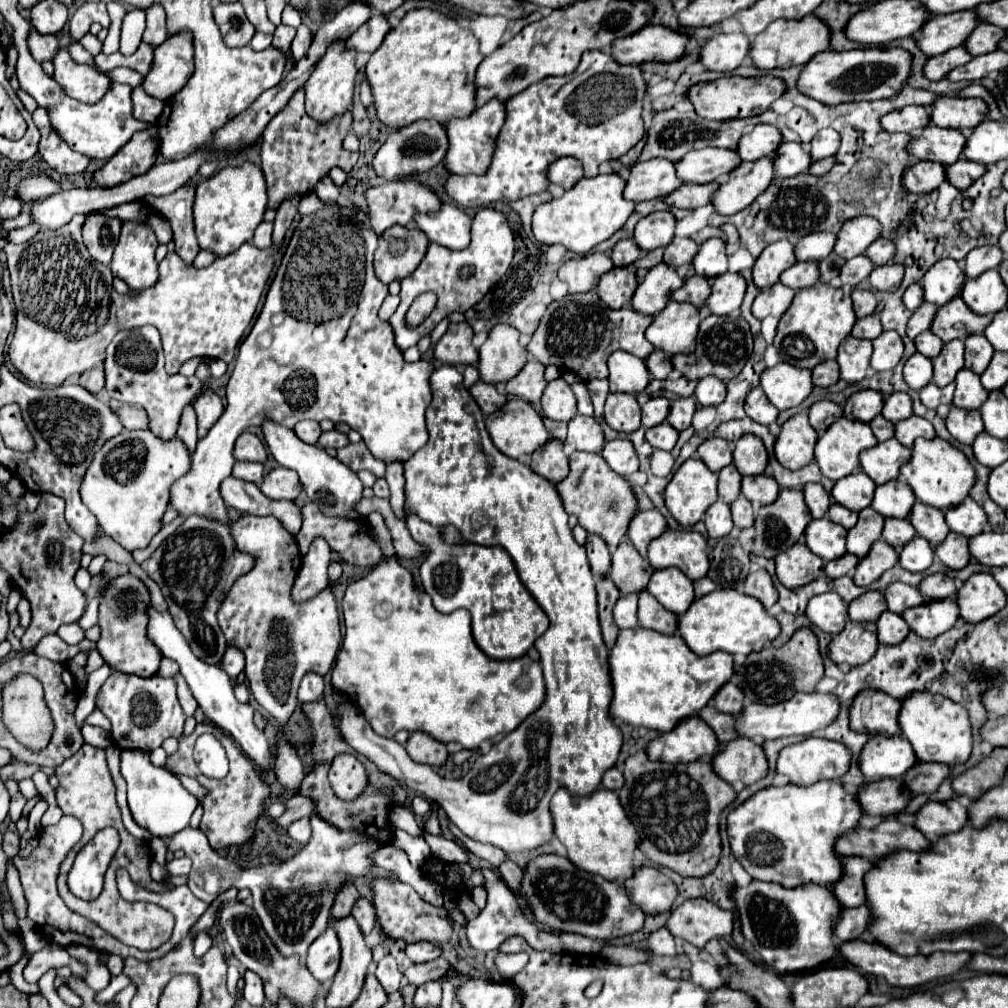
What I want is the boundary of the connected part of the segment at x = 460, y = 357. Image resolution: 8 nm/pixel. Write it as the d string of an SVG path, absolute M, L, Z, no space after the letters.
M452 323L446 335L436 343L434 357L448 365L472 365L478 361L478 351L472 345L474 331L468 323Z

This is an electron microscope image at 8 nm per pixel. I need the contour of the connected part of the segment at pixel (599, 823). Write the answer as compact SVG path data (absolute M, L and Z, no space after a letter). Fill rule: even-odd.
M560 789L552 797L550 811L554 817L554 833L568 849L568 859L576 867L622 883L634 875L634 851L640 845L640 835L614 791L600 789L590 797L570 797L568 791Z

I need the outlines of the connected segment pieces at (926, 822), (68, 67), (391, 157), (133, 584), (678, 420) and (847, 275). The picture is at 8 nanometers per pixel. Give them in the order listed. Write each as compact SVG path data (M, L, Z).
M956 799L942 803L928 803L916 813L916 829L924 831L928 839L936 841L944 835L960 831L968 823L968 809Z
M66 47L58 49L52 63L54 63L54 79L72 99L96 103L110 87L110 79L106 75L92 71L88 65L78 65L76 61L72 61Z
M420 119L388 135L388 139L384 141L384 145L378 149L374 157L374 171L386 181L394 181L402 177L426 173L428 169L438 165L446 157L446 153L448 153L446 127L436 119Z
M126 573L116 577L104 591L100 599L100 629L102 635L98 639L98 651L104 657L104 661L110 665L112 671L120 671L126 675L138 675L138 677L152 677L160 667L160 651L144 639L144 603L150 601L146 585Z
M692 397L672 401L672 411L668 413L668 423L676 431L684 431L692 425L692 415L696 411L696 401Z
M858 255L858 257L846 261L846 265L840 271L840 279L848 287L856 287L862 279L866 279L872 273L874 267L876 265L872 263L872 259L868 259L866 255Z

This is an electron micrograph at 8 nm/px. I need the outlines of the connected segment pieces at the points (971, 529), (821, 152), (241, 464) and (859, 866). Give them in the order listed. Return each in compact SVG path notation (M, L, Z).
M970 497L964 503L960 503L960 507L952 507L952 511L946 511L944 515L950 531L966 537L974 537L982 533L988 525L988 517L984 509Z
M822 129L816 133L816 137L810 143L810 155L814 161L836 155L840 149L840 133L834 129Z
M236 461L232 475L242 481L252 481L252 483L262 483L264 475L264 465L262 463L246 463L246 461Z
M850 857L844 865L844 875L840 883L832 885L834 895L844 903L844 907L860 907L866 903L866 889L864 889L864 875L874 867L872 861L862 857Z

